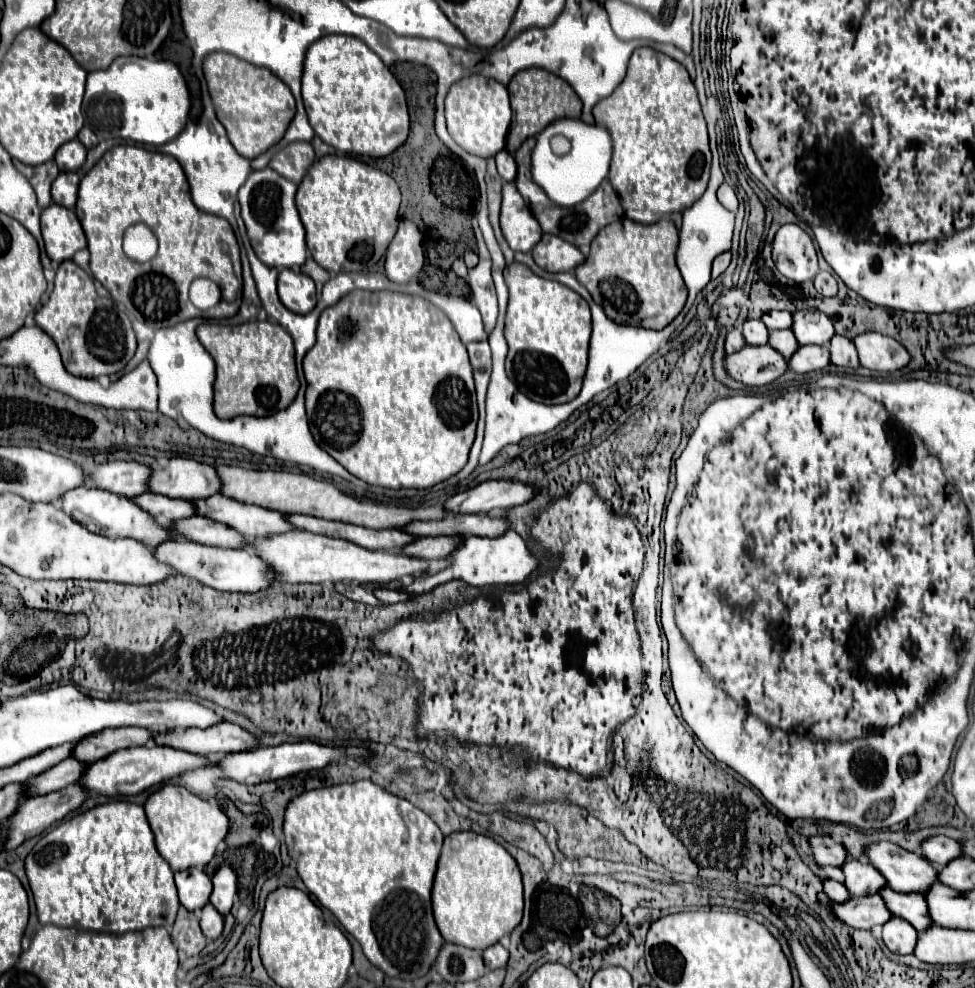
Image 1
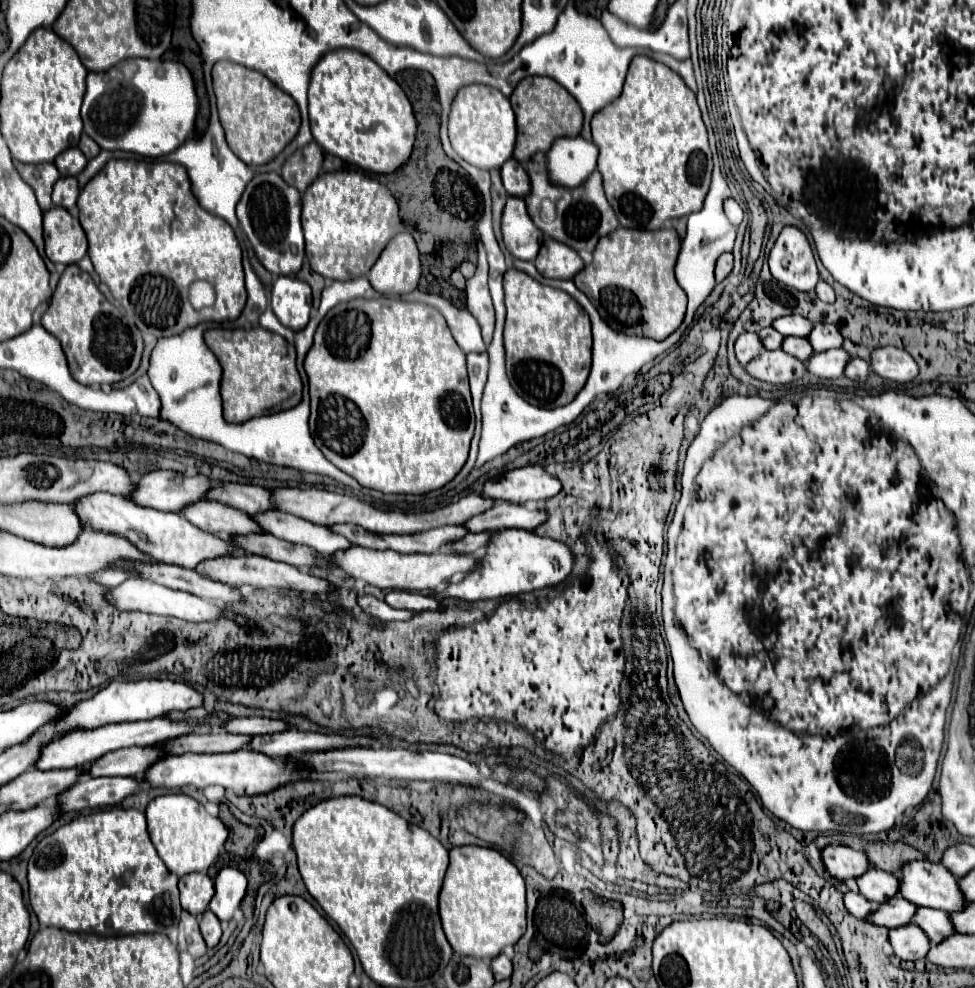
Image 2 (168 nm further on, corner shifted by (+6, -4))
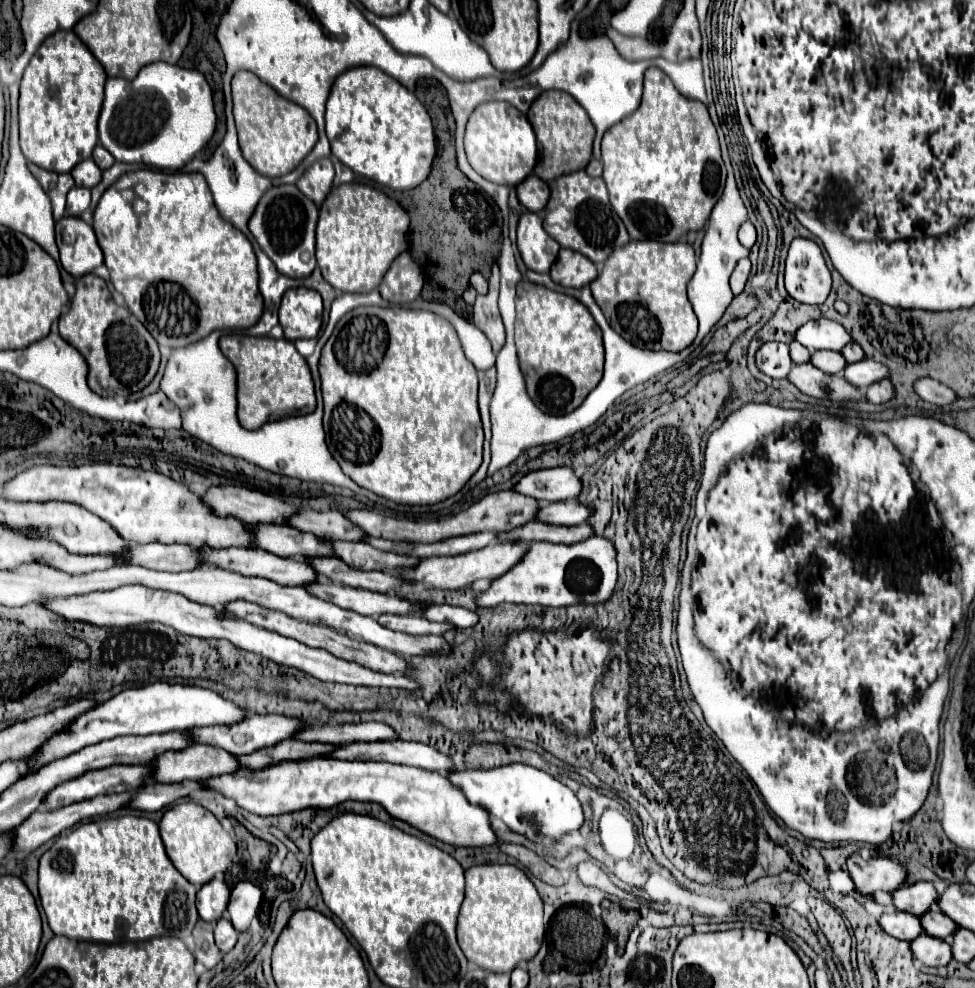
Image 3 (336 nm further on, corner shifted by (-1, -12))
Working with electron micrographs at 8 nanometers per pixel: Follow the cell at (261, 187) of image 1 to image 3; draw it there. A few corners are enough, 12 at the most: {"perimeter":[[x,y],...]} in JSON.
{"perimeter":[[294,184],[272,186],[248,228],[276,270],[316,268],[318,206]]}

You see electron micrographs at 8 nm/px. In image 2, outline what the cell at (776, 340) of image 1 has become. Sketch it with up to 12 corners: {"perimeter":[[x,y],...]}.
{"perimeter":[[785,338],[783,350],[803,362],[815,354],[807,338]]}

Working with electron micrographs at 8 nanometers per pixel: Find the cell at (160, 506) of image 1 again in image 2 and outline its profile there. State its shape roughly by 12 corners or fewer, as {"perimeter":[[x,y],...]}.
{"perimeter":[[215,500],[183,516],[215,536],[263,532],[251,514]]}

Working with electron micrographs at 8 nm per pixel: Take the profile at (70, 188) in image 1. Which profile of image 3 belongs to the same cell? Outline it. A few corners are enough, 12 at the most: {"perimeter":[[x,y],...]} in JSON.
{"perimeter":[[90,190],[68,192],[66,214],[80,216],[90,204]]}

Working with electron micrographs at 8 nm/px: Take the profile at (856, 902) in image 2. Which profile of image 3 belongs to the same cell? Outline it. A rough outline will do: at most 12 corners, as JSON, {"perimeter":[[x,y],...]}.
{"perimeter":[[894,908],[878,918],[884,932],[900,940],[922,934],[918,916]]}

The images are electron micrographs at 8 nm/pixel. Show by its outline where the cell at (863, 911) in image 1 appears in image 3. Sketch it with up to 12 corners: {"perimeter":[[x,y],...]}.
{"perimeter":[[924,912],[920,924],[926,934],[948,940],[958,928],[948,916]]}

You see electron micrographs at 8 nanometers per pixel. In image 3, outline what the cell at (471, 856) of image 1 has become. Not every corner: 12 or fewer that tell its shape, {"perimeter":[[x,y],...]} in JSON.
{"perimeter":[[512,864],[466,872],[458,944],[512,972],[544,938],[542,900]]}

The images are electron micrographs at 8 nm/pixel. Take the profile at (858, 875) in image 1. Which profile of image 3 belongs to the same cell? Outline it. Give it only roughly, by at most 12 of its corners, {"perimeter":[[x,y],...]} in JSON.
{"perimeter":[[930,882],[904,884],[890,892],[898,910],[916,916],[930,910],[938,894]]}

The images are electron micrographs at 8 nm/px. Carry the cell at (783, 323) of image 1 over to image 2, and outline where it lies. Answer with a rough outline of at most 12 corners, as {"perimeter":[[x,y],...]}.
{"perimeter":[[783,316],[773,328],[783,336],[807,338],[813,322],[803,316]]}

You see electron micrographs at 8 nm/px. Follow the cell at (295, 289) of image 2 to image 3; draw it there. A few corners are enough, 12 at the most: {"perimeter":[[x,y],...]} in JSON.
{"perimeter":[[310,288],[282,296],[286,340],[316,338],[322,298]]}

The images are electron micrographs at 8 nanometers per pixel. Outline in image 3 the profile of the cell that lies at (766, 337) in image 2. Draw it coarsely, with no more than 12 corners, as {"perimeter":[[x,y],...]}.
{"perimeter":[[796,340],[790,342],[794,364],[808,362],[810,352]]}

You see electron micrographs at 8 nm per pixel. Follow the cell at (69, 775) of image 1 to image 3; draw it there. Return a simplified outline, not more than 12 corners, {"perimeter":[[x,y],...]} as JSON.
{"perimeter":[[200,744],[148,764],[156,782],[204,780],[240,768],[230,752]]}

